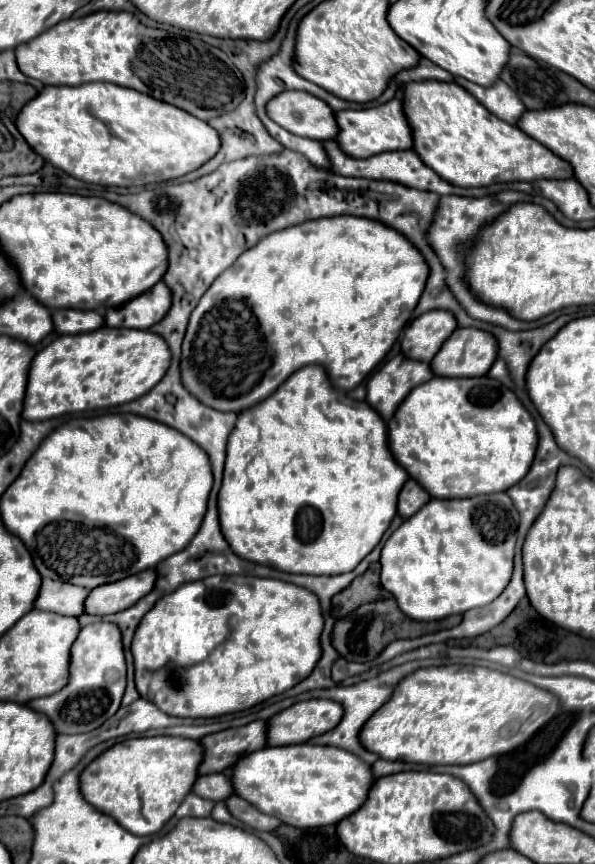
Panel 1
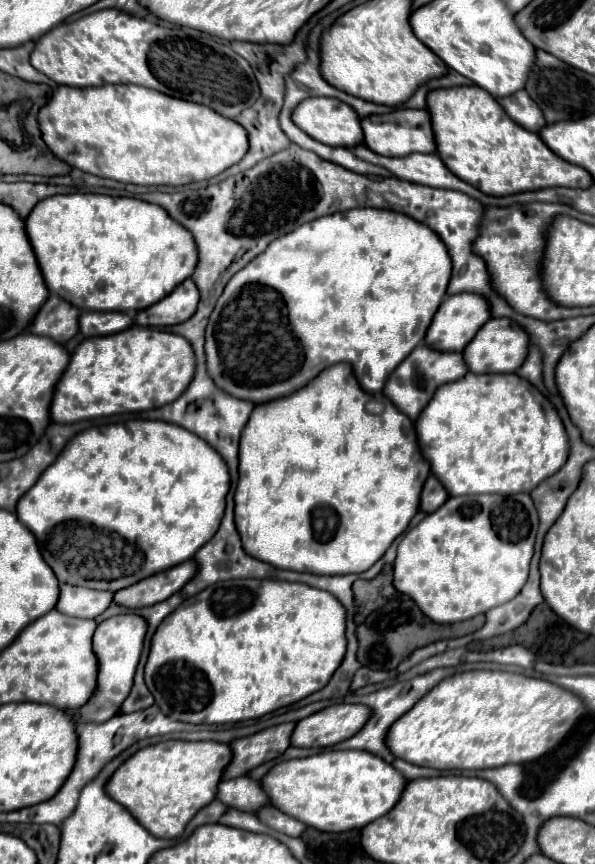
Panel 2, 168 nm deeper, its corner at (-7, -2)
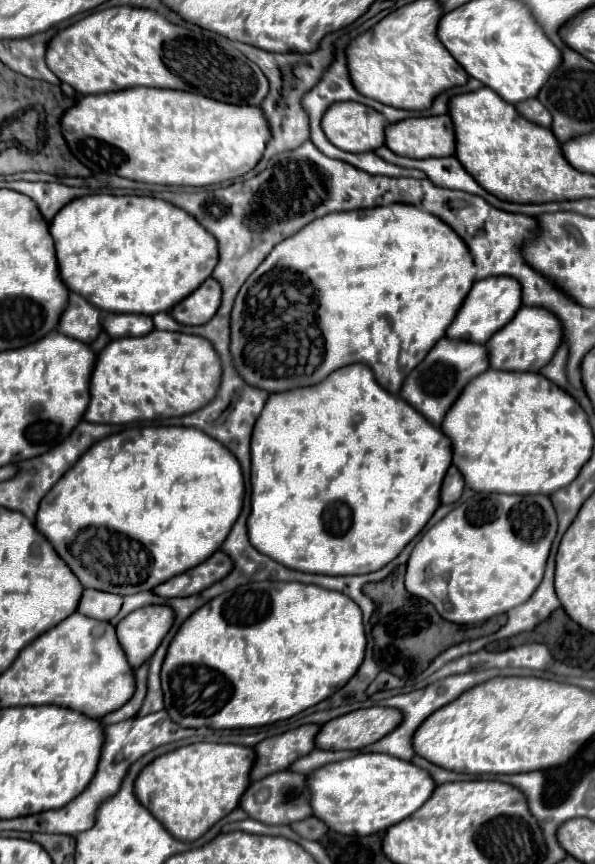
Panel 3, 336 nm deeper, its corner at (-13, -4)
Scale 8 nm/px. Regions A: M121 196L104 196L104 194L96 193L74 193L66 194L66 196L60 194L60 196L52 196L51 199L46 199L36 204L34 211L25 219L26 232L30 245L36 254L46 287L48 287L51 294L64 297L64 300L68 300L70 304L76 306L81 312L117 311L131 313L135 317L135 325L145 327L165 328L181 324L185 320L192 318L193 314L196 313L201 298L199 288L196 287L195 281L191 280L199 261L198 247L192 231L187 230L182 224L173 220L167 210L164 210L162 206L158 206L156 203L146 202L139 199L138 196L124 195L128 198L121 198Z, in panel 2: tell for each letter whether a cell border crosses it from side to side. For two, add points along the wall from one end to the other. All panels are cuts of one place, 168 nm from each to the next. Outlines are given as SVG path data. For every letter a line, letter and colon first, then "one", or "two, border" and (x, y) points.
A: two, border (190, 278), (184, 279), (161, 299), (134, 314)

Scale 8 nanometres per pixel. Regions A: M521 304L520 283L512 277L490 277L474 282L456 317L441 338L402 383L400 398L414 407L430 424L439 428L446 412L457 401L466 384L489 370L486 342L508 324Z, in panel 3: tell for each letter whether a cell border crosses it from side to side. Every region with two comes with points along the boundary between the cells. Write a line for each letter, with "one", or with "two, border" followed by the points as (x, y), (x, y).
A: two, border (445, 337), (464, 339), (484, 345)

